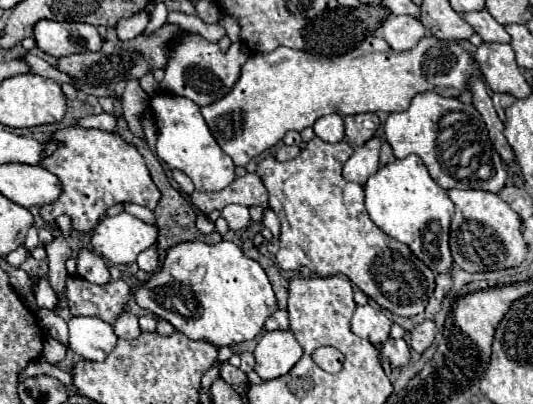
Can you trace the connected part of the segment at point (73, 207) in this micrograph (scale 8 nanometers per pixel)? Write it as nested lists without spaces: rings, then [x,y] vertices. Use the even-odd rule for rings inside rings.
[[[63,127],[51,135],[51,141],[57,143],[57,149],[41,159],[41,167],[51,171],[61,181],[61,195],[55,203],[41,205],[41,219],[57,227],[57,217],[67,215],[75,231],[89,233],[105,211],[115,203],[137,203],[147,209],[155,209],[161,191],[151,179],[151,173],[141,157],[141,153],[125,143],[117,133],[101,129],[81,129],[81,127]]]

